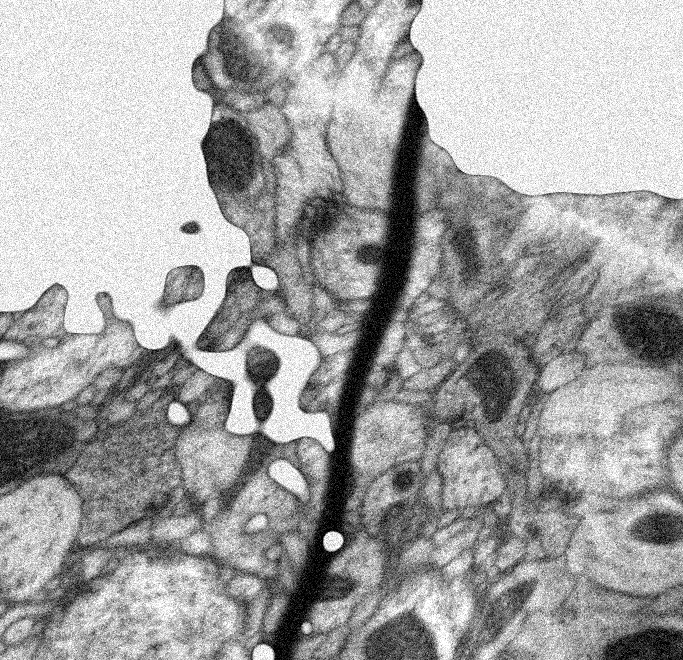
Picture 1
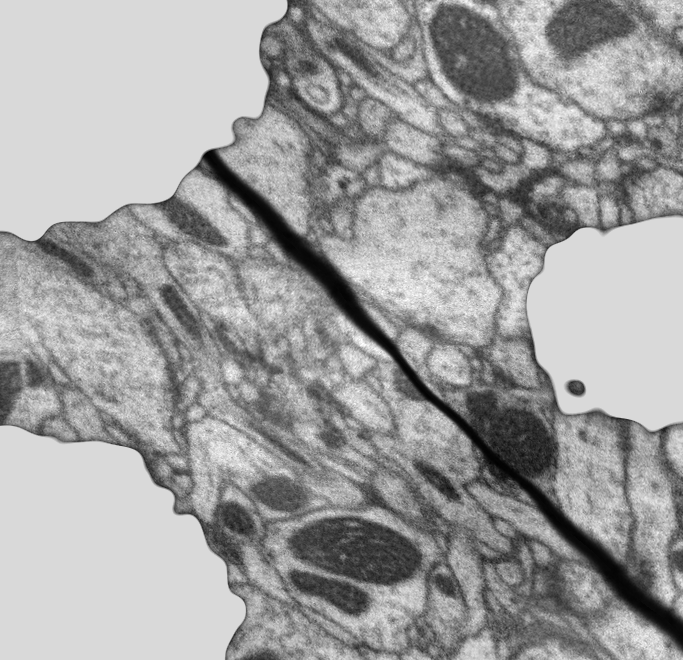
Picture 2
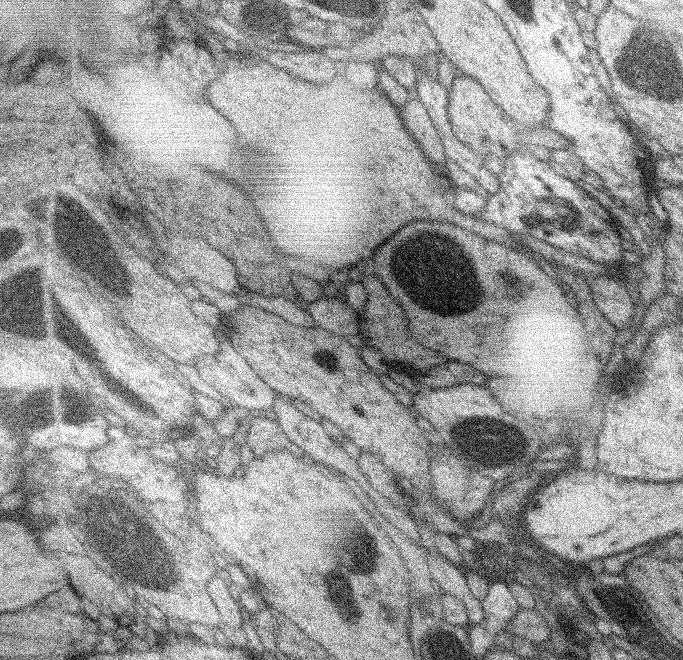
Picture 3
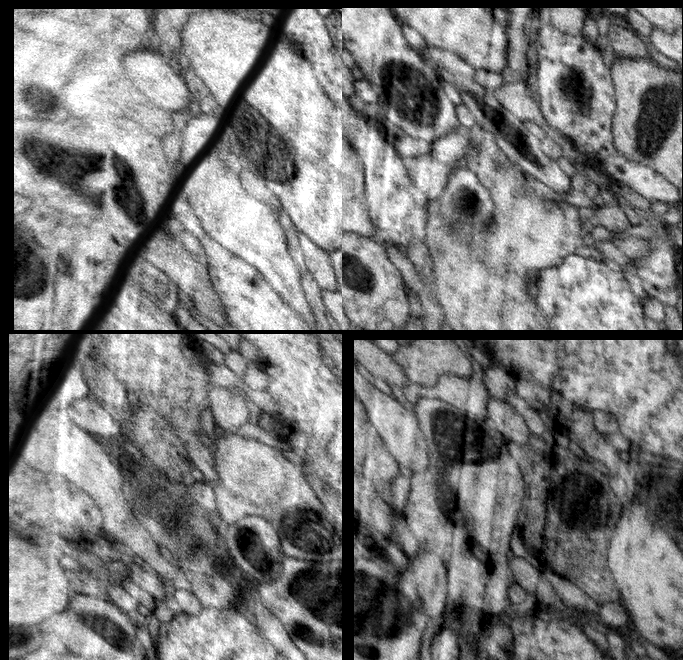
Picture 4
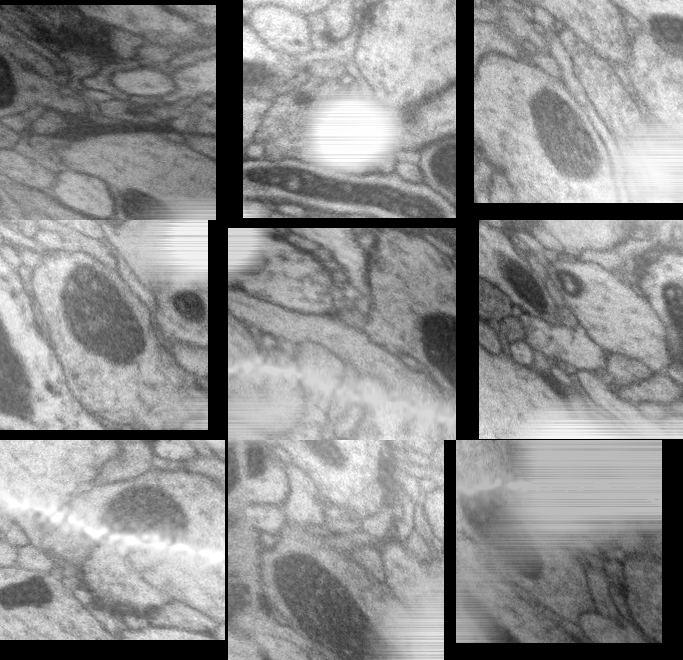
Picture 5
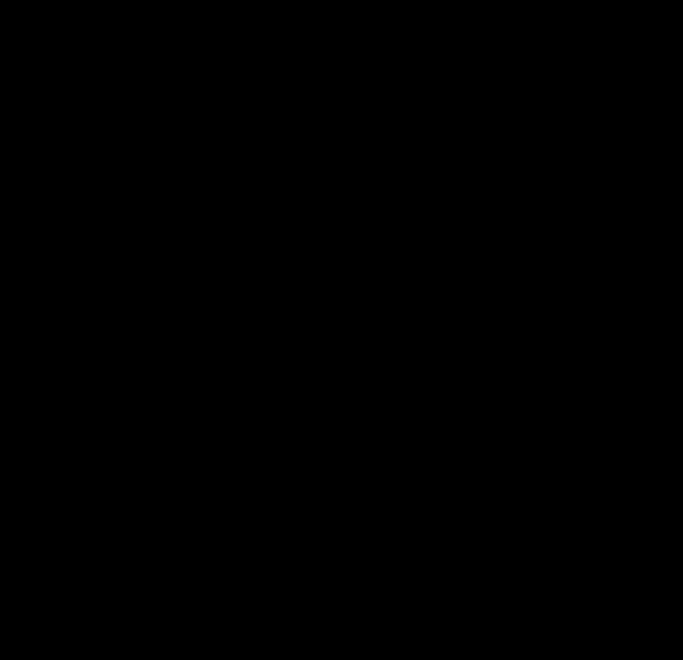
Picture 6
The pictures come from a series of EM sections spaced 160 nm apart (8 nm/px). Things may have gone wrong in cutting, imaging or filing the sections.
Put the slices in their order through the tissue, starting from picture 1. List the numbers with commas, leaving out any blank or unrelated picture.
1, 4, 2, 5, 3

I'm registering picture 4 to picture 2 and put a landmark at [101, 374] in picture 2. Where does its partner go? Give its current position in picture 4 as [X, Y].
[135, 368]

